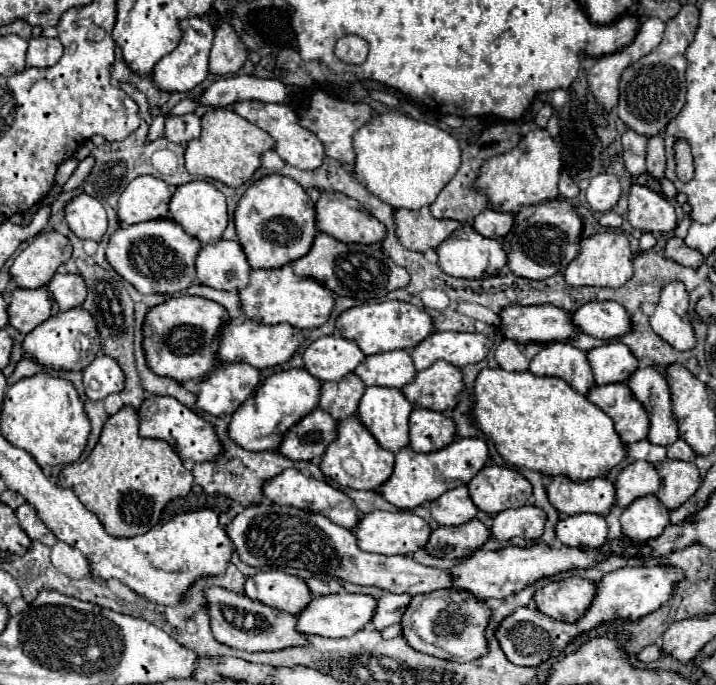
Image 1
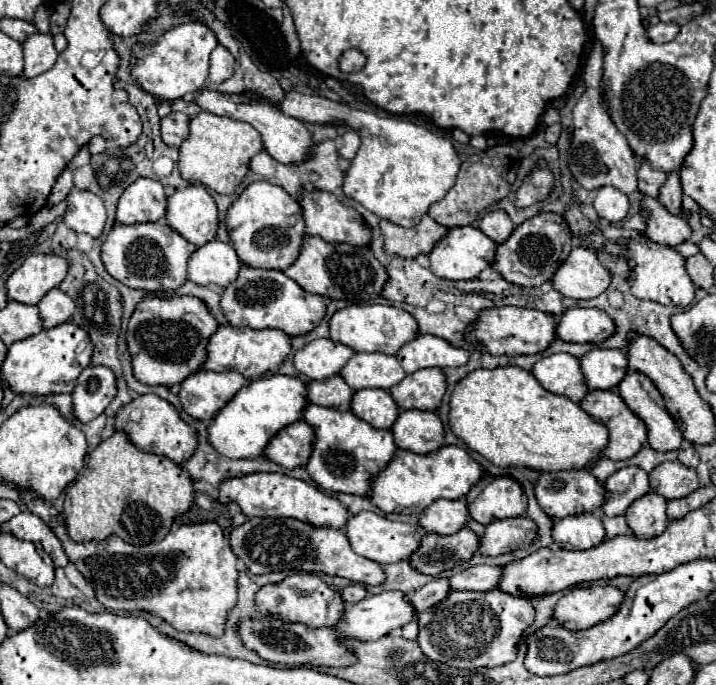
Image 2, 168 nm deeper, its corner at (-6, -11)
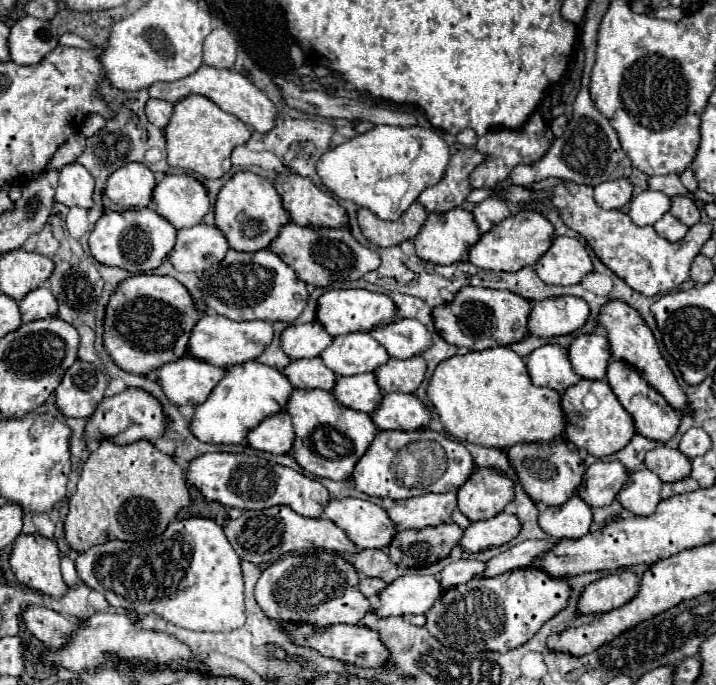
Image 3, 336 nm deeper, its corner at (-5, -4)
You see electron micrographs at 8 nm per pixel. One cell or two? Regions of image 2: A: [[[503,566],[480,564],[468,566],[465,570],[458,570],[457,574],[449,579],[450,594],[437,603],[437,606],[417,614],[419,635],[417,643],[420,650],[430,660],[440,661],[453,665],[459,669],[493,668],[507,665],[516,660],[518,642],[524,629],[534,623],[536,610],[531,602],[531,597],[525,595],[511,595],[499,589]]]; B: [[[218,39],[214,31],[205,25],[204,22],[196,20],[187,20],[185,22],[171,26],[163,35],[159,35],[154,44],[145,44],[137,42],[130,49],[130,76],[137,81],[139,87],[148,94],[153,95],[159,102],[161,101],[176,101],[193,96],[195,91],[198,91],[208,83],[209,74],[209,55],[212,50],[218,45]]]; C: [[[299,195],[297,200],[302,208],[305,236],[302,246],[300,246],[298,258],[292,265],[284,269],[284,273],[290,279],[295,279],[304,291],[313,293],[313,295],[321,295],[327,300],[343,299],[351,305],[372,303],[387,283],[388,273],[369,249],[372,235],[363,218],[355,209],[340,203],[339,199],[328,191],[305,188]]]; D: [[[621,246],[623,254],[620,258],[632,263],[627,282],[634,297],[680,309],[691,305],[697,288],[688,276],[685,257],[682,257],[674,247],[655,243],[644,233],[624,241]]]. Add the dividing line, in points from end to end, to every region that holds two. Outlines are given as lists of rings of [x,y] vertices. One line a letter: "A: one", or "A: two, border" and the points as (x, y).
A: two, border (498, 588), (474, 590), (451, 591)
B: one
C: two, border (305, 236), (314, 235), (329, 242), (348, 242), (353, 245), (368, 246)
D: one

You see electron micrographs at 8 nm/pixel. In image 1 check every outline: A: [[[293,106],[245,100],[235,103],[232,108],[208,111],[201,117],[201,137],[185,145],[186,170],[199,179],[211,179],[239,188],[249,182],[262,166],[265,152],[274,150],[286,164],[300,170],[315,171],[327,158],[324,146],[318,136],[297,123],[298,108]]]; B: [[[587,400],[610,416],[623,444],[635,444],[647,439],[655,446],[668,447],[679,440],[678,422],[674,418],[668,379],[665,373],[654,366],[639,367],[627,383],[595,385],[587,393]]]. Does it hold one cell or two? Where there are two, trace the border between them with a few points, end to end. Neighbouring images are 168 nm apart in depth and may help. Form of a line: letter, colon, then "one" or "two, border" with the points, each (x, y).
A: two, border (231, 108), (263, 129), (275, 142), (273, 149)
B: two, border (627, 383), (626, 385), (631, 393), (649, 416), (647, 438)

